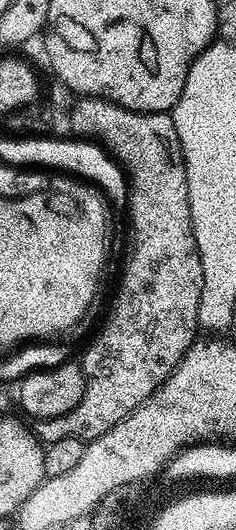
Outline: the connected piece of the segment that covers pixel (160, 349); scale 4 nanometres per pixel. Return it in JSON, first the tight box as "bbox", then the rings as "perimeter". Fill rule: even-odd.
{"bbox":[33,96,203,444],"perimeter":[[[79,96],[74,99],[69,128],[72,130],[70,133],[80,139],[100,143],[123,167],[129,179],[125,211],[131,217],[131,247],[127,250],[127,263],[123,266],[123,279],[119,282],[119,295],[111,306],[111,315],[81,357],[85,392],[73,412],[34,423],[33,433],[43,444],[64,440],[65,437],[79,438],[86,444],[97,436],[105,436],[109,428],[132,414],[174,372],[183,353],[196,341],[199,330],[197,308],[201,304],[203,273],[191,219],[187,165],[174,117],[167,112],[130,110],[104,98]]]}

